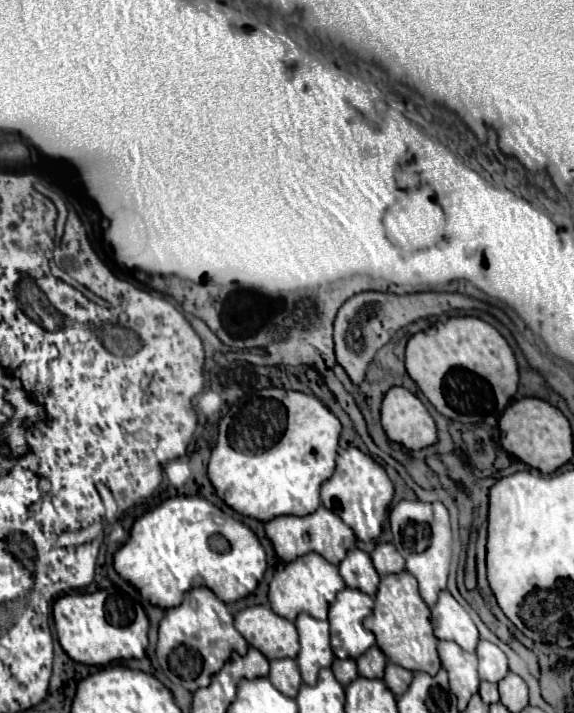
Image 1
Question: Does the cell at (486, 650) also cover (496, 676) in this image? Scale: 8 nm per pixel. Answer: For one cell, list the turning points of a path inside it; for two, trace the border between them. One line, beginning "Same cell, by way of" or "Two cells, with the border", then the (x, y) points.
Same cell, by way of (488, 665)

